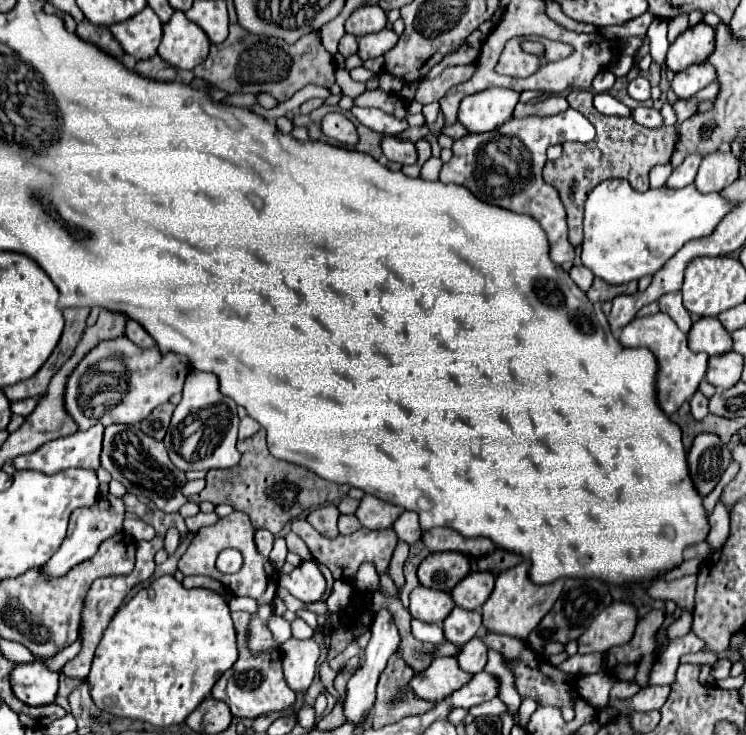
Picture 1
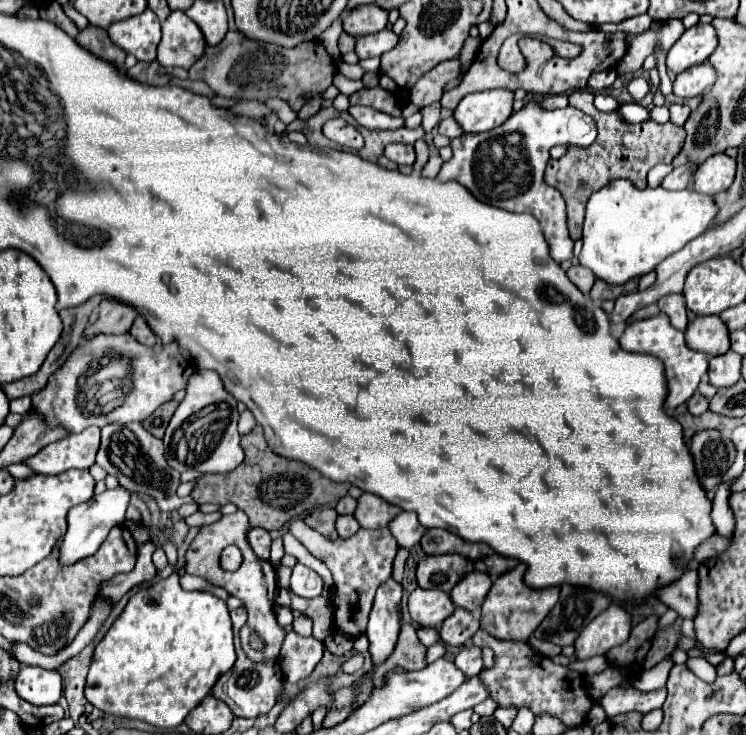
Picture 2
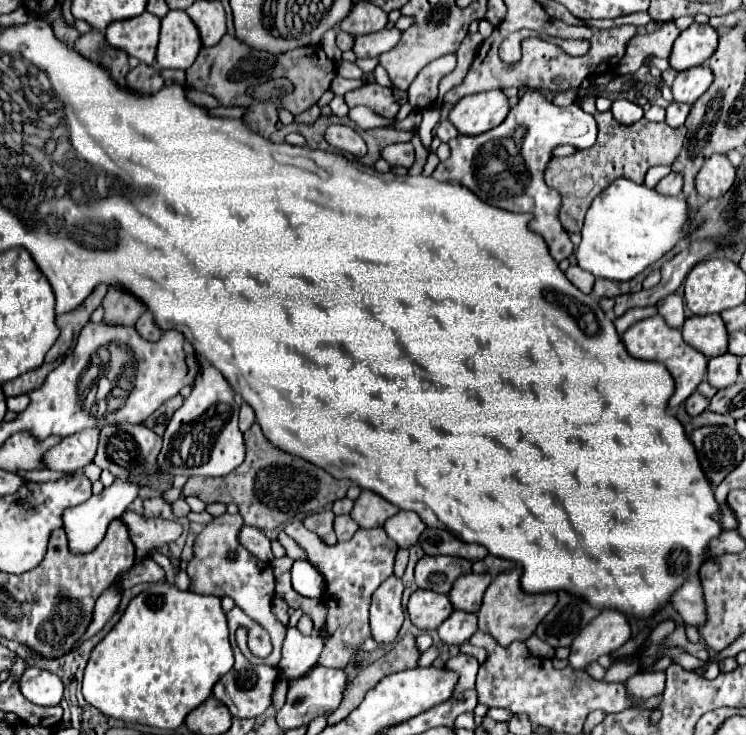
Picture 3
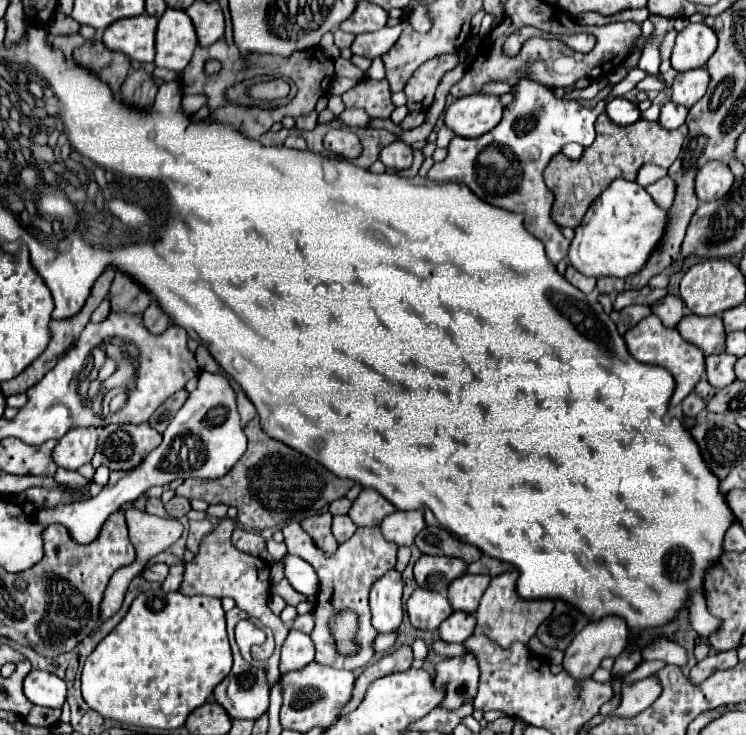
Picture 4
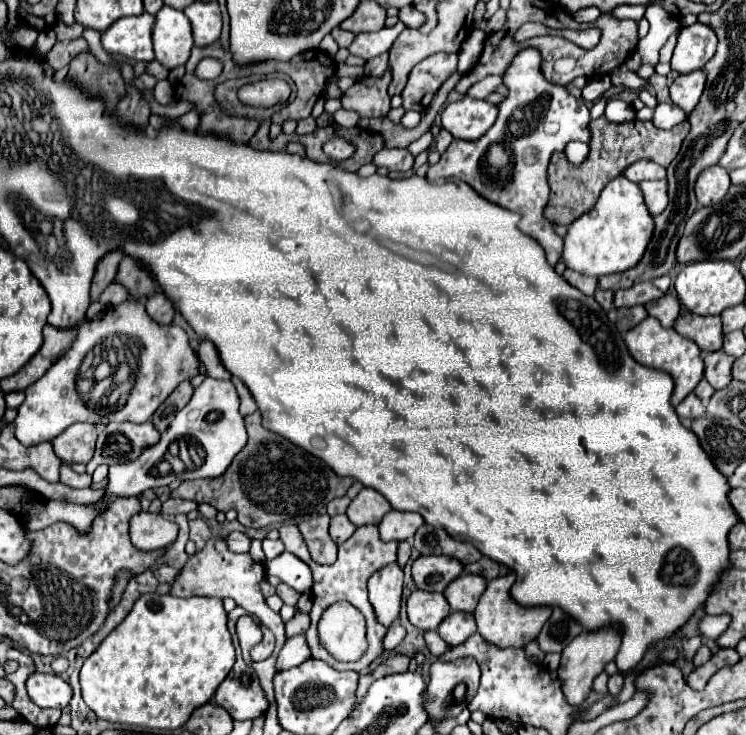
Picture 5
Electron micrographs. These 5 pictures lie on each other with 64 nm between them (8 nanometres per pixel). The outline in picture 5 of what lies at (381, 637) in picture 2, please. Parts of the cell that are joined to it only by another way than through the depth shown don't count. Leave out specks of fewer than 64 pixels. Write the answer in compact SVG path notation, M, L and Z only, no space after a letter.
M390 562L384 568L376 570L368 580L370 604L376 610L376 616L382 624L392 624L400 612L402 598L402 578L404 572L398 562Z

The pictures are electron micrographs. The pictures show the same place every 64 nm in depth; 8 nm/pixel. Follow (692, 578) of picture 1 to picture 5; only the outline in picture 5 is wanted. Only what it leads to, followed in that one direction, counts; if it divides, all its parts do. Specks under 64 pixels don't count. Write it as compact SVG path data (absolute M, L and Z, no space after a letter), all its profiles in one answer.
M728 614L706 616L706 618L700 622L700 632L702 632L706 638L716 640L718 636L724 634L724 628L728 628L728 624L730 624L730 616L728 616Z

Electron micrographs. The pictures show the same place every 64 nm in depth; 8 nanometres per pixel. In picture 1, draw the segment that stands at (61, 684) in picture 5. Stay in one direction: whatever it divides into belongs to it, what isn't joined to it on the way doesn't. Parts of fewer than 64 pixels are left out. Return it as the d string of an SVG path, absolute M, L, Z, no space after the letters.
M42 662L18 664L12 670L10 684L14 694L30 706L52 704L58 694L58 672L48 670Z

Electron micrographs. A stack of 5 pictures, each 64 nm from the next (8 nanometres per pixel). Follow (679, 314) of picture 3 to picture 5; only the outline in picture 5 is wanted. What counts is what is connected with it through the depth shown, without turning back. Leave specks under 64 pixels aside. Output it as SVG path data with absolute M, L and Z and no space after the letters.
M664 294L662 298L644 304L644 308L646 308L648 316L658 318L664 328L670 328L674 324L674 320L678 318L678 314L680 314L680 302L672 294Z

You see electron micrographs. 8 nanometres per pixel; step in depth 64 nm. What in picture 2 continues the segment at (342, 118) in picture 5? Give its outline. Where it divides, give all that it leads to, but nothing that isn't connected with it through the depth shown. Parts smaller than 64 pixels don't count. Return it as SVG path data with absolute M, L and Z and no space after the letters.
M352 106L348 112L360 126L369 130L396 130L404 126L402 117L392 117L372 108Z

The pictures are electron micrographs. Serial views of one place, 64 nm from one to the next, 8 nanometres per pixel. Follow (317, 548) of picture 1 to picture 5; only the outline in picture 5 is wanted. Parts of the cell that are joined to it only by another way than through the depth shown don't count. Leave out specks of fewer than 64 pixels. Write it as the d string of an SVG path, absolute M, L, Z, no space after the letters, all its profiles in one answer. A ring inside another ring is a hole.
M282 526L280 530L280 540L284 542L286 550L292 552L294 556L298 556L302 562L306 562L312 570L312 610L310 610L310 628L306 632L306 642L310 646L310 652L312 652L312 658L318 658L318 660L324 660L326 664L330 664L332 668L336 670L364 670L368 668L378 656L384 654L384 636L388 632L386 626L382 626L376 618L376 612L372 608L368 599L368 590L366 590L366 582L368 578L372 576L372 572L376 572L378 568L382 568L386 562L392 562L396 558L396 548L398 548L398 542L382 542L380 536L378 536L378 528L376 526L360 526L356 528L354 536L350 536L344 544L338 546L338 560L330 566L320 566L316 562L310 560L310 554L306 550L306 544L300 536L300 530L296 526ZM338 600L346 600L346 602L352 602L364 616L366 616L366 624L368 624L368 652L366 656L362 656L360 660L356 662L338 662L334 660L332 656L328 656L326 650L318 650L318 634L316 634L316 624L318 624L318 618L322 614L322 610L328 606L328 604L334 604Z

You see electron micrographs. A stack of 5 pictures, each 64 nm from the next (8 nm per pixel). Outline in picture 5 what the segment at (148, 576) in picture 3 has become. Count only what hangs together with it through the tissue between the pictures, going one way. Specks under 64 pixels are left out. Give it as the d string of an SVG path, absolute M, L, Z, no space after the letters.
M164 564L164 566L160 566L154 574L156 574L156 578L158 578L160 584L172 584L172 582L180 576L180 570L176 570L176 568Z

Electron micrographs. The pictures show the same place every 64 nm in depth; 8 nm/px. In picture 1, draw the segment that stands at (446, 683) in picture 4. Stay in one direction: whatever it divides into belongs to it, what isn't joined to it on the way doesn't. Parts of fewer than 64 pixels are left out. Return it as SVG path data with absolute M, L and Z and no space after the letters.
M474 636L466 646L462 646L462 652L458 654L460 668L470 674L482 672L482 668L486 664L486 652L488 652L488 648L480 640L480 636Z

